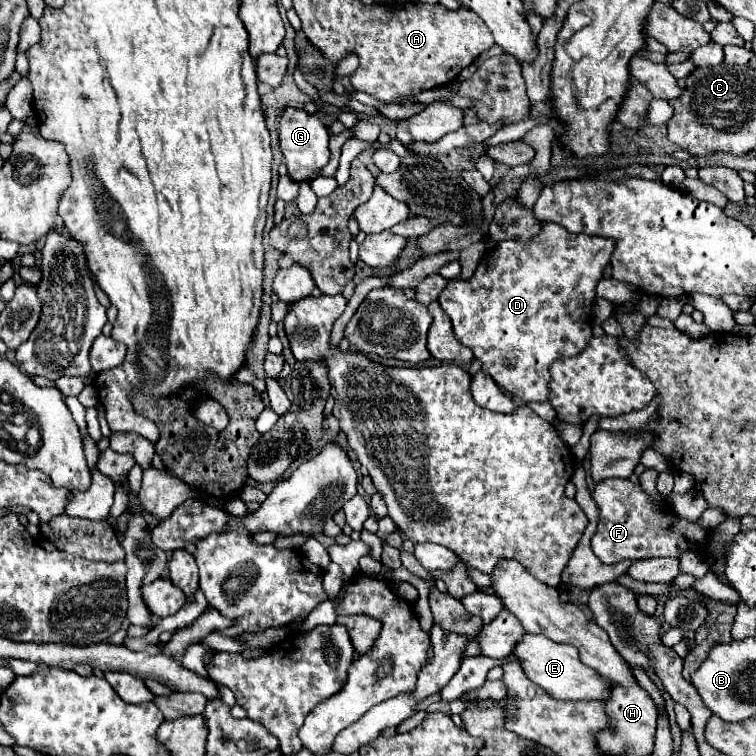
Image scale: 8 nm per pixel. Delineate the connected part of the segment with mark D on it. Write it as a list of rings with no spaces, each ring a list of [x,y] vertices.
[[[542,224],[540,232],[536,234],[536,238],[530,238],[528,242],[520,242],[520,240],[504,240],[498,244],[498,248],[492,248],[484,254],[484,258],[480,260],[476,274],[470,280],[454,280],[448,282],[446,288],[442,290],[442,294],[438,296],[440,306],[444,308],[444,312],[450,316],[452,320],[452,330],[456,340],[470,348],[474,352],[474,358],[482,362],[482,370],[486,374],[492,376],[492,380],[510,396],[522,400],[522,402],[546,402],[548,400],[548,366],[552,364],[552,360],[560,358],[560,356],[576,356],[588,342],[588,338],[592,336],[592,328],[590,328],[590,310],[592,310],[592,302],[596,296],[596,284],[602,280],[602,270],[604,266],[610,262],[610,254],[614,250],[614,242],[610,238],[598,238],[598,236],[586,236],[586,234],[572,234],[568,230],[564,230],[564,226],[558,224]]]

